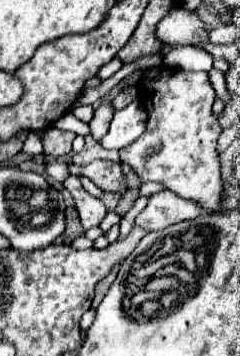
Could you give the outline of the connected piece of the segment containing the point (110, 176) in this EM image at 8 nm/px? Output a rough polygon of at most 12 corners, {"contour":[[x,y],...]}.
{"contour":[[99,159],[69,162],[71,175],[88,177],[102,191],[126,191],[121,166]]}

